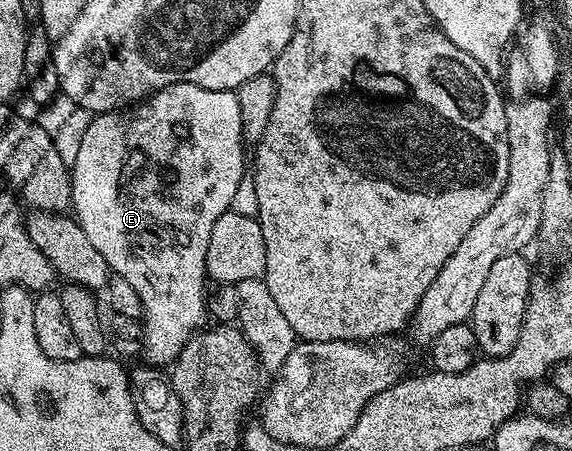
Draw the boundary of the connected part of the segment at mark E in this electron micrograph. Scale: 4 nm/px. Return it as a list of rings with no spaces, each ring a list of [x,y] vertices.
[[[177,82],[151,94],[149,98],[121,110],[109,114],[91,117],[88,132],[84,132],[84,140],[80,140],[80,152],[76,152],[76,160],[72,163],[72,178],[75,183],[82,182],[80,198],[86,202],[102,202],[102,238],[100,249],[104,260],[117,277],[128,280],[132,288],[140,296],[142,317],[140,325],[142,336],[140,347],[146,353],[151,367],[166,368],[173,363],[184,348],[188,339],[193,338],[202,321],[207,321],[206,300],[208,297],[208,279],[206,277],[206,257],[208,256],[208,240],[212,240],[212,228],[216,220],[225,210],[231,209],[236,188],[241,178],[248,174],[248,154],[245,154],[242,140],[242,121],[240,120],[240,104],[238,95],[233,90],[213,90],[200,88],[196,84]]]

